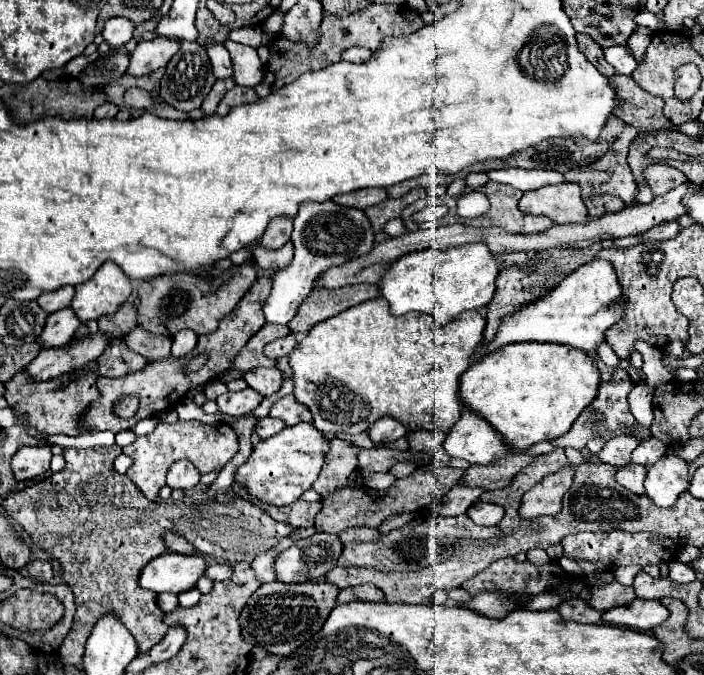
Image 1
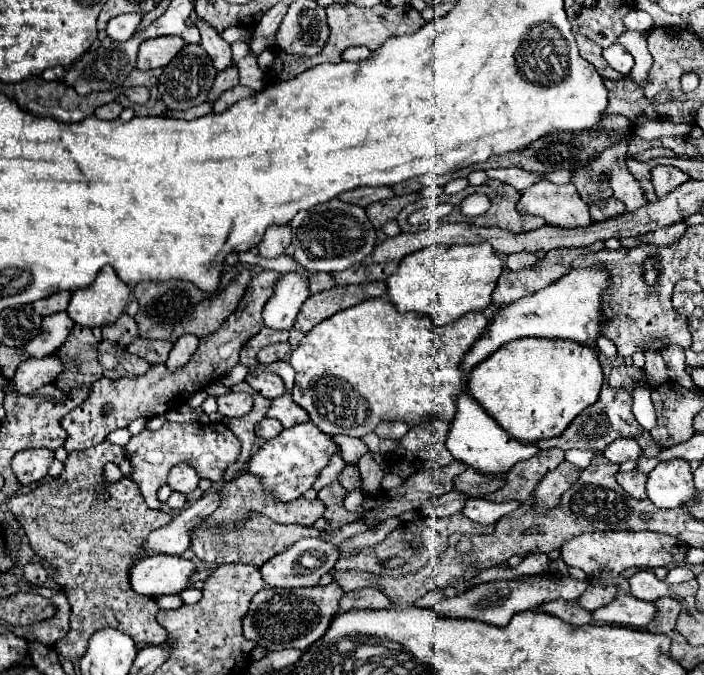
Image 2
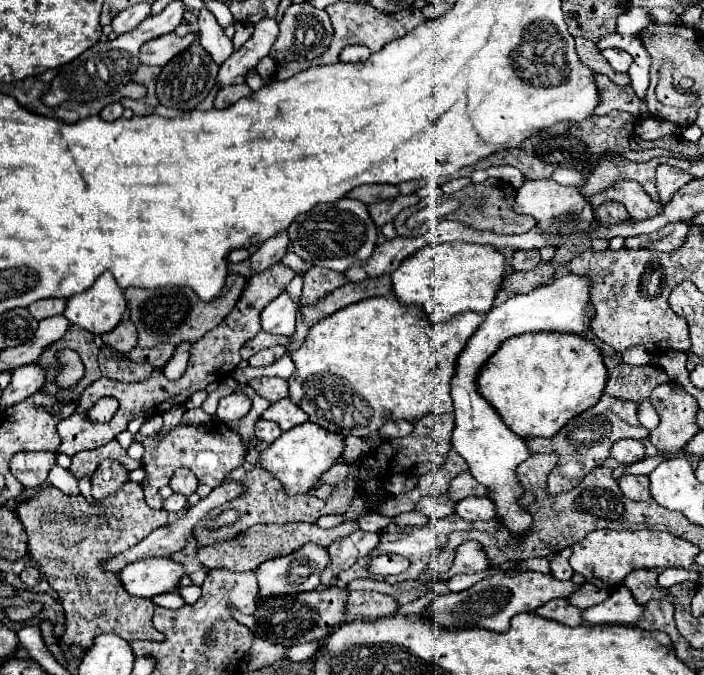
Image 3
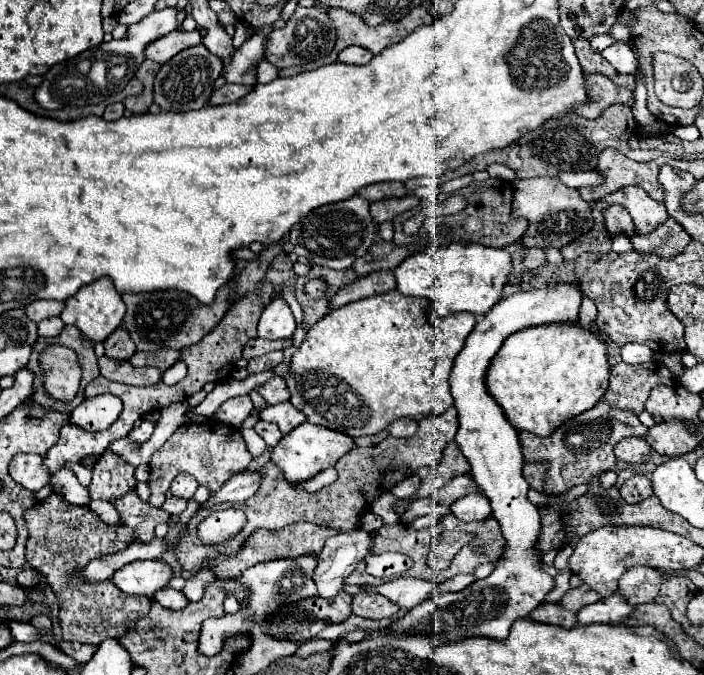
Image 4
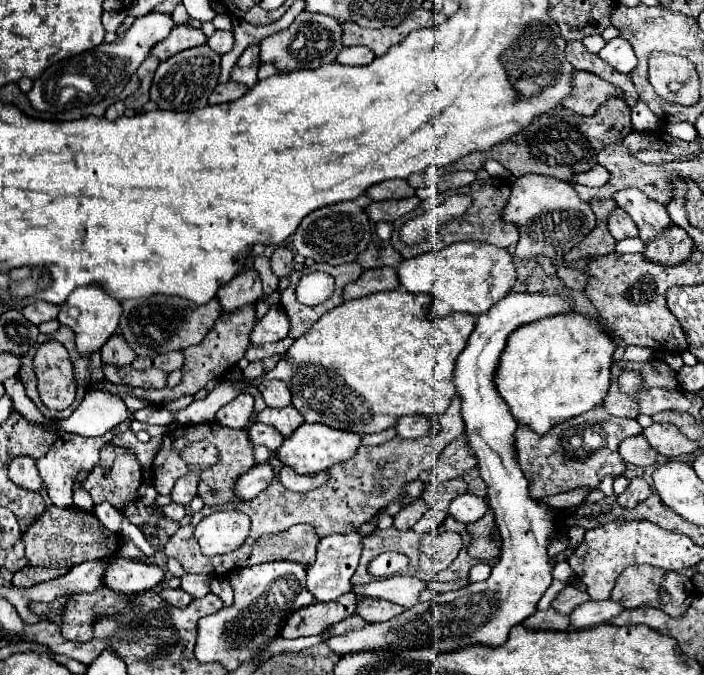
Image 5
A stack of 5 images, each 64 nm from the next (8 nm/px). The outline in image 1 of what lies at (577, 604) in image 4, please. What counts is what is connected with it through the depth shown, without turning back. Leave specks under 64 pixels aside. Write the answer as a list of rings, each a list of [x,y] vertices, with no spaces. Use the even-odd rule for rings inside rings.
[[[610,582],[610,584],[596,586],[592,590],[592,596],[586,602],[590,602],[590,608],[604,612],[604,610],[610,610],[614,606],[628,604],[634,598],[636,598],[636,594],[634,594],[632,586],[622,586],[620,582]]]

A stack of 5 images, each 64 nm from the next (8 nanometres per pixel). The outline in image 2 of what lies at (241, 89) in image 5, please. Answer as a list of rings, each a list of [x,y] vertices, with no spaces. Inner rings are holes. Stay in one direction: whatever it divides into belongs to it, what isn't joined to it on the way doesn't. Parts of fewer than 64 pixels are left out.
[[[234,86],[234,88],[230,88],[230,90],[226,90],[226,92],[222,92],[220,94],[220,98],[214,102],[214,112],[224,112],[224,110],[228,110],[232,104],[236,104],[238,100],[242,100],[242,98],[248,98],[248,96],[254,96],[256,92],[252,90],[252,88],[246,88],[246,86]]]

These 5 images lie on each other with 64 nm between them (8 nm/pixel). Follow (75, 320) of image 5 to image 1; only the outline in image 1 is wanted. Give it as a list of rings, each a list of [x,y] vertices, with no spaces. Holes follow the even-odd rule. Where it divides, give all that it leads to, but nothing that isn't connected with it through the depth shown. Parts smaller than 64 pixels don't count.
[[[104,262],[88,282],[76,286],[70,308],[84,324],[114,314],[128,300],[130,292],[132,282],[126,280],[122,270],[114,262]]]

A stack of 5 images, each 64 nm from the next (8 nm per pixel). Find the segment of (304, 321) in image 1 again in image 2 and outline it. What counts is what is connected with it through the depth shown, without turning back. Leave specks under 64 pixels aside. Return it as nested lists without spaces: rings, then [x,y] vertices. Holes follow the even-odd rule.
[[[366,282],[358,286],[334,286],[332,290],[318,292],[302,304],[294,328],[308,332],[312,326],[330,318],[332,314],[346,310],[350,306],[356,306],[364,300],[378,298],[378,296],[386,296],[386,282]]]

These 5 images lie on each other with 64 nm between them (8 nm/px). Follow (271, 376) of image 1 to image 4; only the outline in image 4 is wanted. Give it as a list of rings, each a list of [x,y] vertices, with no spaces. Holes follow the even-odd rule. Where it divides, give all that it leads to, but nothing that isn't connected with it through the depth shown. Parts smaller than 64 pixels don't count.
[[[274,376],[266,384],[258,386],[256,392],[260,392],[260,396],[266,400],[266,404],[280,404],[280,402],[288,402],[290,400],[290,392],[286,388],[286,382],[280,376]]]

